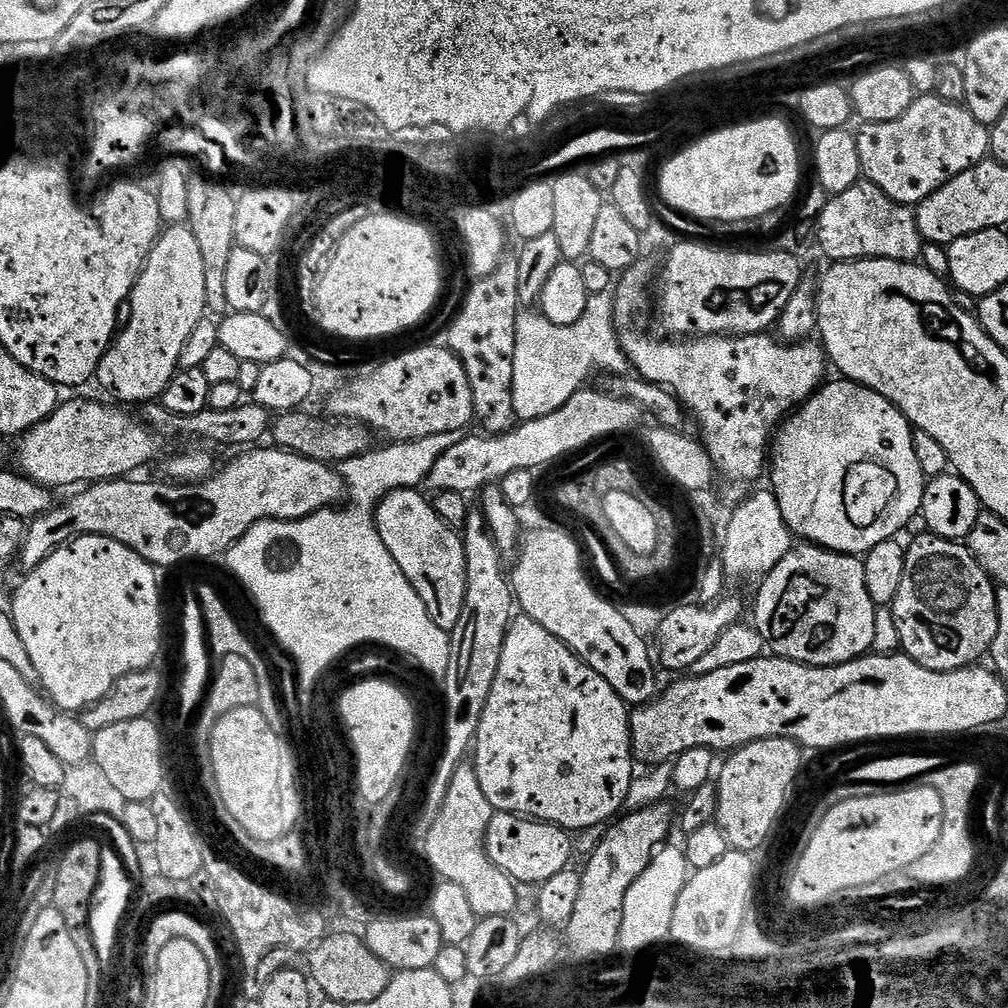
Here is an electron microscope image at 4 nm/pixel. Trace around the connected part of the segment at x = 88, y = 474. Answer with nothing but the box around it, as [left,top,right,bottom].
[14,399,162,490]

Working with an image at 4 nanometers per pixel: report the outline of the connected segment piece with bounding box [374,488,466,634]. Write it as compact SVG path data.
M396 488L390 492L376 505L374 519L378 534L402 574L406 574L410 586L418 590L418 598L426 602L430 618L450 634L458 626L466 598L466 554L461 533L436 513L428 496L412 488Z

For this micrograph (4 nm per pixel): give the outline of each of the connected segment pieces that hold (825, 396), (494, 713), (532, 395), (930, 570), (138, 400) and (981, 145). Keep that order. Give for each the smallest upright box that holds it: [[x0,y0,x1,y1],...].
[[770,378,926,554],[474,615,634,834],[514,291,630,421],[890,534,998,672],[95,226,206,406],[854,95,990,206]]

